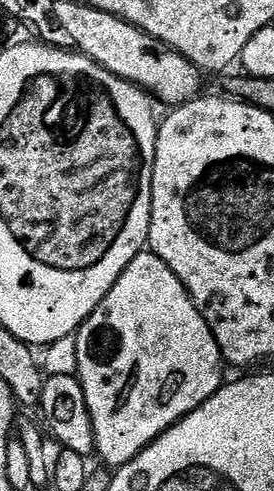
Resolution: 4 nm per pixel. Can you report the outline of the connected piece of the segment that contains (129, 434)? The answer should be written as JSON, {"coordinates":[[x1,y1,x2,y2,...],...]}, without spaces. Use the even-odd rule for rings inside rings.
{"coordinates":[[150,250,139,252,109,289,105,301,93,309,74,337,77,343,77,378,85,389,85,401,93,421,95,449,111,469,124,467,137,457,153,440,161,437,178,419,183,419,224,386,225,360,217,341,185,285]]}

